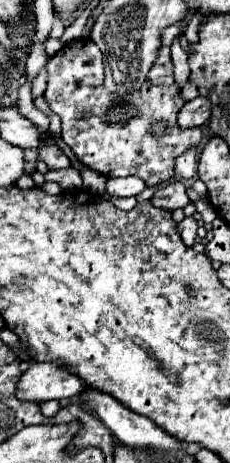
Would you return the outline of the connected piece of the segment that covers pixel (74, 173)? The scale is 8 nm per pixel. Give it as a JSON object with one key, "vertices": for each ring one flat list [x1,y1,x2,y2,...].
{"vertices":[[70,167,66,170,48,171,44,175,45,181,58,181,63,191,70,191,72,189,78,190,83,187,83,181,80,172]]}

